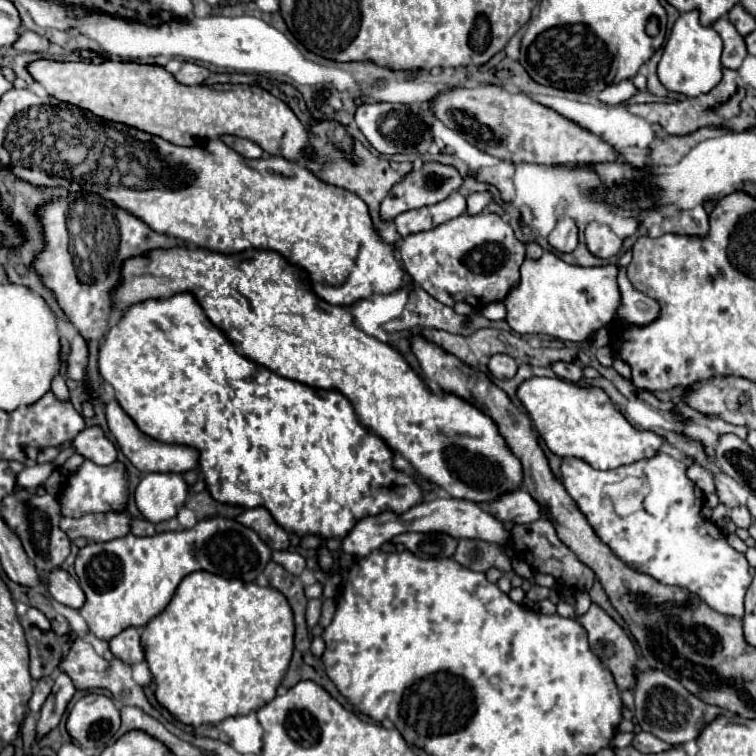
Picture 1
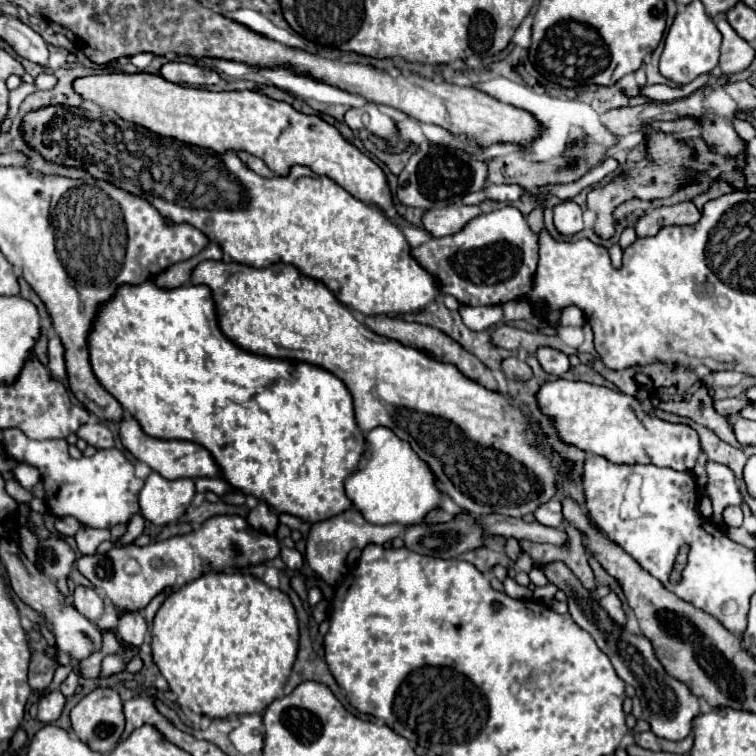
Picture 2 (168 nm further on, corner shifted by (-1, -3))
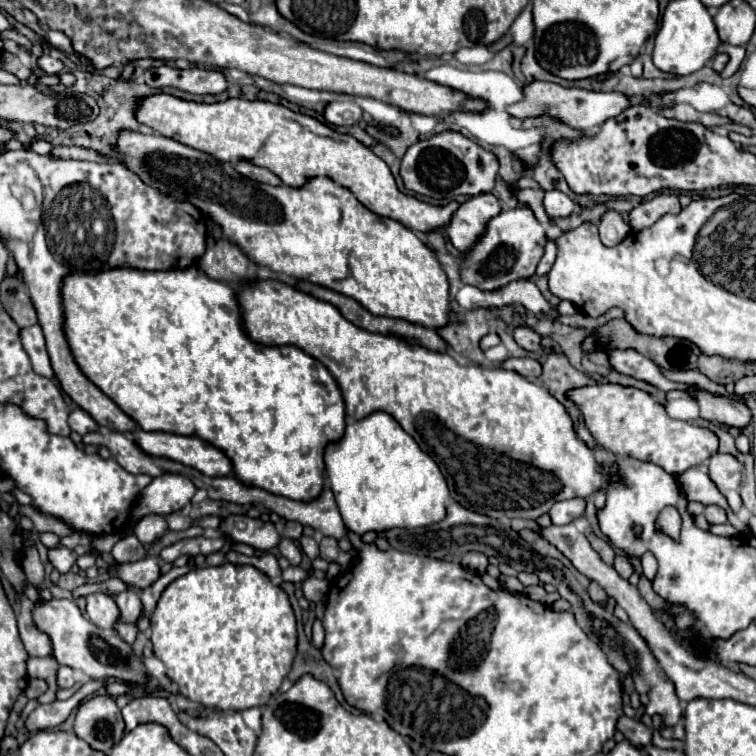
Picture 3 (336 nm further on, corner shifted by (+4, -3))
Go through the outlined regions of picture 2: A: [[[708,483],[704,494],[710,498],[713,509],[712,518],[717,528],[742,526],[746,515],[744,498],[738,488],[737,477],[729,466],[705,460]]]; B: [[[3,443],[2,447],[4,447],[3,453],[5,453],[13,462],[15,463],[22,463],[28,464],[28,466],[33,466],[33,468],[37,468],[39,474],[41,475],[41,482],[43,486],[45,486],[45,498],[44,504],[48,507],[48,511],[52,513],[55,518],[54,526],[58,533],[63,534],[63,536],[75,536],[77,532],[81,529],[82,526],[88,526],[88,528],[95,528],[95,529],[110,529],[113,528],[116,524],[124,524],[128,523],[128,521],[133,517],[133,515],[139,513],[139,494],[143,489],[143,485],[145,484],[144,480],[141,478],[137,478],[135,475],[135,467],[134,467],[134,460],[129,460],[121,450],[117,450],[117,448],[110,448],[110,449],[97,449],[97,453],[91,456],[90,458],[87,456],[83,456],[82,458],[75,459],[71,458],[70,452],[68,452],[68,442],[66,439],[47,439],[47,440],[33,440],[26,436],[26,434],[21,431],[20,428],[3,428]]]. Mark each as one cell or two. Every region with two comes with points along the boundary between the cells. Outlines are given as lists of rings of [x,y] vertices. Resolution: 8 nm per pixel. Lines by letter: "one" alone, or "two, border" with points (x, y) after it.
A: two, border (742, 507), (732, 504), (721, 512), (722, 521), (725, 526)
B: two, border (56, 517), (70, 515), (82, 525)

